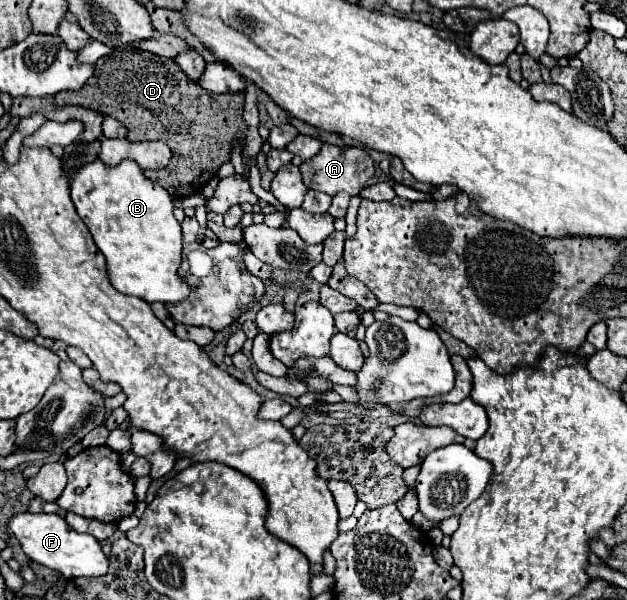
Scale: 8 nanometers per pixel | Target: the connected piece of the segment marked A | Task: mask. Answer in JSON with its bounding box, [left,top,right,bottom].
[300,143,374,195]

